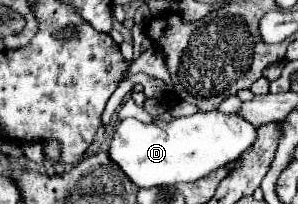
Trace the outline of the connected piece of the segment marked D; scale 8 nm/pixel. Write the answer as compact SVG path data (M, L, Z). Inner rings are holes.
M220 111L208 113L194 113L190 117L174 117L170 121L152 121L148 125L136 119L122 119L116 125L116 135L110 147L110 159L120 165L120 169L130 177L132 183L138 187L158 187L158 185L176 185L198 181L208 173L236 163L242 153L246 153L256 143L256 127L240 115L228 115Z

